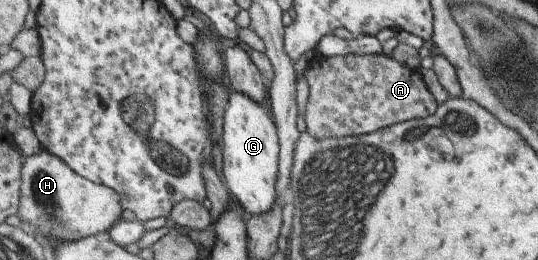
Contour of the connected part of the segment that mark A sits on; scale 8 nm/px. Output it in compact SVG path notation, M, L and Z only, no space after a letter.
M315 54L309 60L305 73L309 83L310 96L304 113L307 131L319 139L359 136L375 133L379 129L415 118L435 115L437 105L433 93L427 89L419 70L411 69L388 55L347 55L347 57L322 57Z

